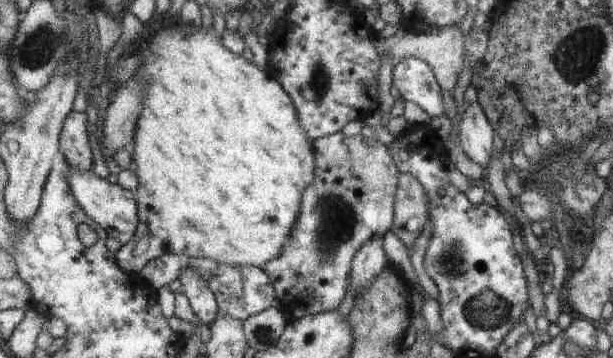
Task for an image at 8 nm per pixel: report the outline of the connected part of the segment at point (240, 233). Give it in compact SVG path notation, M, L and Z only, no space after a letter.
M178 21L168 27L169 32L159 31L151 39L148 38L143 44L143 51L138 55L135 55L136 58L140 57L141 62L140 66L135 74L130 78L132 81L135 77L138 78L140 83L143 83L148 90L148 96L146 97L144 108L142 111L141 119L138 121L137 133L134 141L134 148L131 150L133 165L136 166L135 173L138 177L138 216L139 216L139 227L137 233L134 235L134 238L127 245L123 245L116 252L116 259L118 260L119 266L123 271L126 271L129 274L135 276L141 276L142 271L148 266L152 261L162 258L164 255L179 255L186 257L194 257L197 259L213 259L217 263L225 263L230 266L251 266L251 267L261 267L265 270L265 266L270 264L273 260L280 258L283 255L284 250L287 247L287 244L292 240L292 234L298 226L298 219L301 213L302 200L304 194L312 191L312 187L315 181L315 170L316 170L316 159L315 159L315 148L314 142L309 137L308 131L303 127L302 120L299 117L298 111L295 109L294 101L291 99L291 96L287 94L286 88L281 86L277 79L271 78L267 71L258 68L254 63L249 64L243 56L237 56L233 52L229 52L223 44L221 44L220 38L215 36L215 32L212 28L202 28L202 30L196 31L195 34L190 36L186 34L186 31L182 30L182 27L179 26Z

